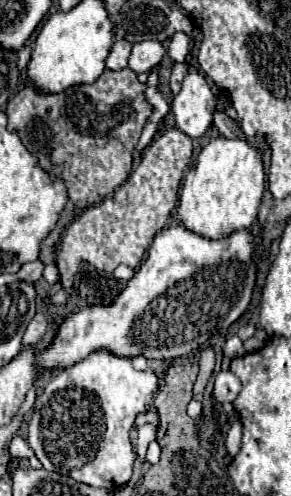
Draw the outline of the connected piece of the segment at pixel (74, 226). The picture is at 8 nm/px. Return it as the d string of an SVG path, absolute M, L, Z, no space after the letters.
M166 129L158 135L142 153L140 165L132 171L128 181L114 191L112 197L104 199L98 205L88 207L76 221L72 221L62 241L56 247L56 265L60 269L62 291L50 295L46 303L62 305L74 293L74 275L78 271L80 261L92 263L98 271L112 273L120 263L138 267L148 251L152 239L158 231L162 231L172 211L178 205L178 189L184 175L184 169L192 161L192 139L178 129Z

